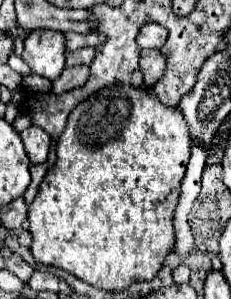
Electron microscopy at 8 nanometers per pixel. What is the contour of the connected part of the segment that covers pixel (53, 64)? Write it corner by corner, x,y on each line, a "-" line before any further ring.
32,30
24,40
22,60
34,74
56,80
64,68
64,54
64,34
58,34
58,30

